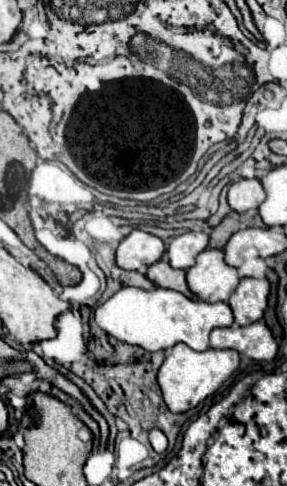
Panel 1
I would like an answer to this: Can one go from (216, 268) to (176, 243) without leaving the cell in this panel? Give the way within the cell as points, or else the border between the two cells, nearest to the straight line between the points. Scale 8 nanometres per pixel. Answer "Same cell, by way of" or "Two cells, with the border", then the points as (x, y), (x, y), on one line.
Two cells, with the border (186, 271), (189, 270), (191, 266), (195, 265), (196, 257), (201, 252), (203, 252), (203, 250), (206, 250), (208, 247)

